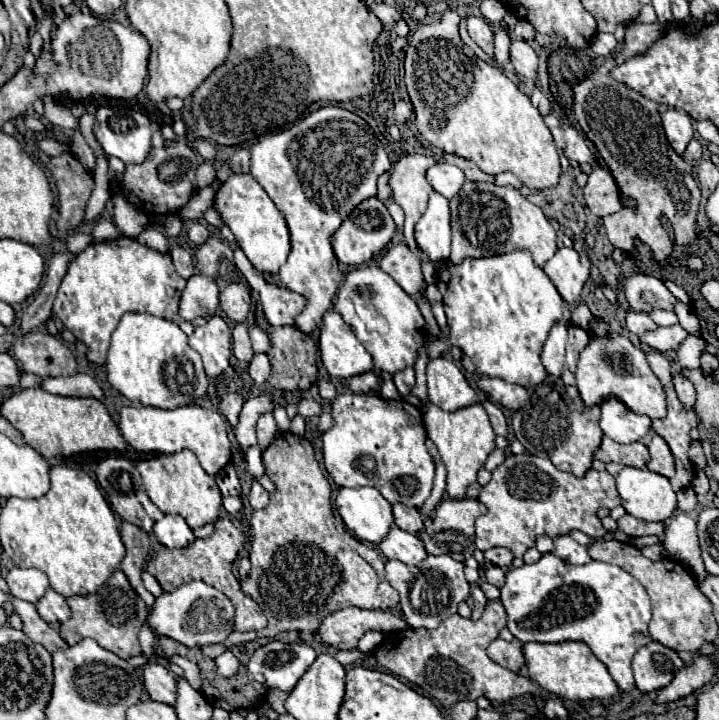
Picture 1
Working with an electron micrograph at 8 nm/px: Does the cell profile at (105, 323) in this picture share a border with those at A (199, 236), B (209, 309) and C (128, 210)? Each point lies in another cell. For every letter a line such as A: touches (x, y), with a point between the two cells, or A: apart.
A: apart
B: touches (179, 301)
C: touches (129, 236)

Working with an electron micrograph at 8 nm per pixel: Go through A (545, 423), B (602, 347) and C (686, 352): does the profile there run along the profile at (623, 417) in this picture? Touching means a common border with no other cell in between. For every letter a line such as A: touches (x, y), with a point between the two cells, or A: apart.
A: touches (599, 419)
B: touches (627, 406)
C: apart

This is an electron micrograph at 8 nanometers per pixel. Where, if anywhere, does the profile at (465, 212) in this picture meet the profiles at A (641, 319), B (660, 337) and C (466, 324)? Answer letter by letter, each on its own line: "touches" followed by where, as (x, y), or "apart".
A: apart
B: apart
C: touches (499, 255)

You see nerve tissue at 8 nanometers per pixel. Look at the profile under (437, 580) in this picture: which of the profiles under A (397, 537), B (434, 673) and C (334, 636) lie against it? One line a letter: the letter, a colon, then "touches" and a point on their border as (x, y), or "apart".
A: touches (406, 563)
B: touches (436, 626)
C: touches (405, 620)

